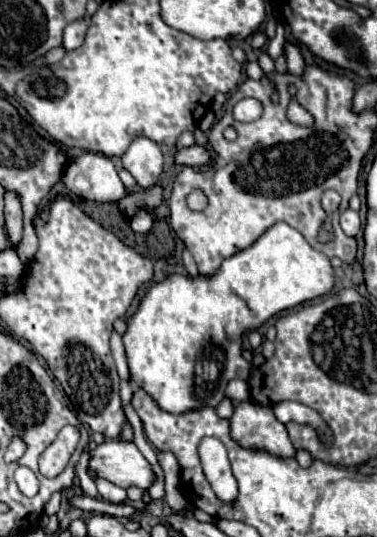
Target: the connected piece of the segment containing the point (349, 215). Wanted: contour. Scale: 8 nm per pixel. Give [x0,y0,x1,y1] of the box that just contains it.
[339,209,361,237]

